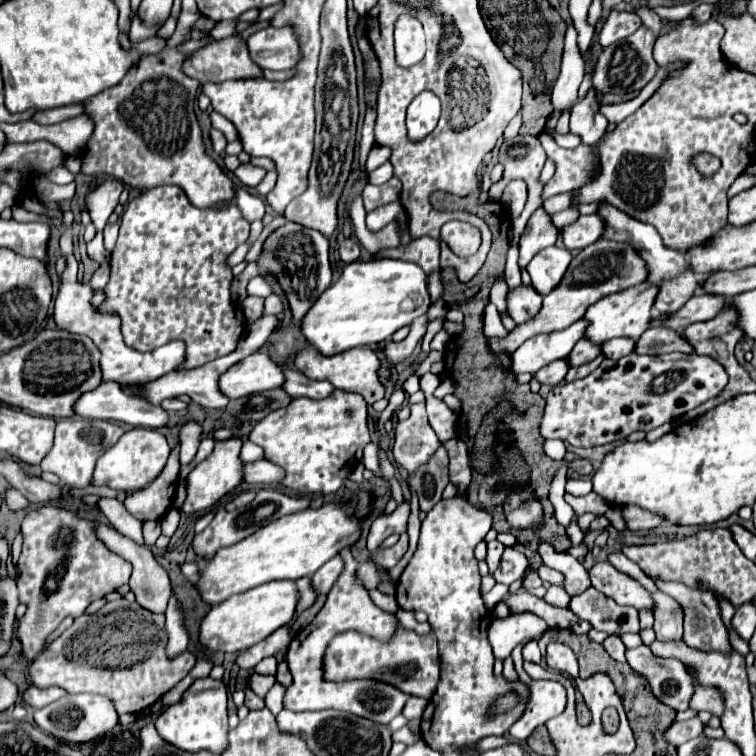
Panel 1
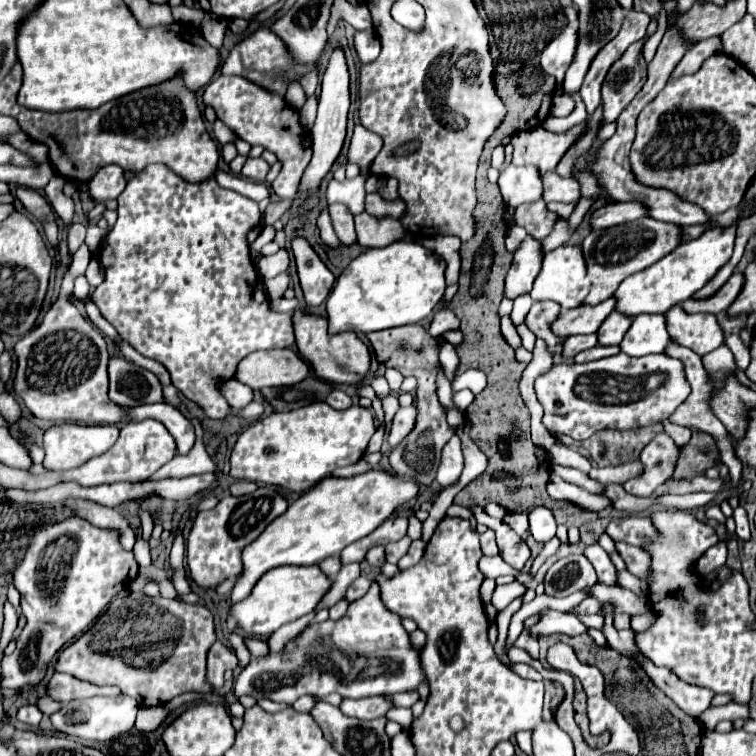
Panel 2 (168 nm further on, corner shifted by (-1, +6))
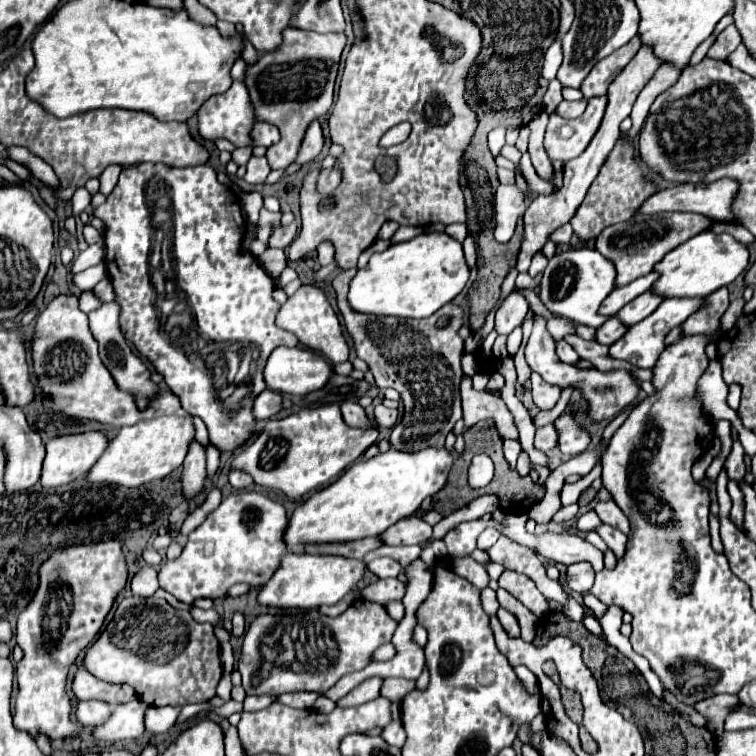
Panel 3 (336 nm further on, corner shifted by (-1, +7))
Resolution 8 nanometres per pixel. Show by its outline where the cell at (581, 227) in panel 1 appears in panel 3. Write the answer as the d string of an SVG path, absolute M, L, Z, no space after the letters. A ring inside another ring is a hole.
M719 180L719 182L711 182L711 184L677 184L665 190L659 190L657 194L649 196L637 210L637 214L661 214L661 212L697 212L709 218L717 218L717 220L735 220L731 214L731 200L737 192L737 182L735 180Z

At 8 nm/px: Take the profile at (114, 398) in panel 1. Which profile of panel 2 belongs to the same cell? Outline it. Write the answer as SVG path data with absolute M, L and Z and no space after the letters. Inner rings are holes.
M163 403L139 405L139 407L133 407L133 409L127 409L127 413L131 415L133 421L143 421L143 419L161 421L171 431L171 435L175 437L179 455L187 455L193 449L193 445L195 445L195 427L181 411L173 409L171 405L163 405Z

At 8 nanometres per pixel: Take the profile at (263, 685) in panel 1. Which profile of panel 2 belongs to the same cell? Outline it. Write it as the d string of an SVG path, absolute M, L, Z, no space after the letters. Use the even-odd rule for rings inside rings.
M377 583L365 597L353 601L345 617L337 621L313 623L287 643L281 657L267 655L251 659L235 681L235 697L251 695L255 699L271 699L275 703L295 703L301 695L339 693L341 697L361 699L373 695L413 691L425 677L419 651L409 643L409 635L401 625L401 617L387 611L379 597ZM255 665L259 681L255 681Z

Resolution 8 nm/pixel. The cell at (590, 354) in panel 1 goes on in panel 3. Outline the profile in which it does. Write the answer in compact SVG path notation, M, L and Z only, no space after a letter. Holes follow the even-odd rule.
M641 294L639 298L631 300L627 306L623 306L617 312L617 318L625 324L625 326L633 326L635 322L641 322L643 318L647 318L655 306L659 306L659 298L651 298L651 294Z

